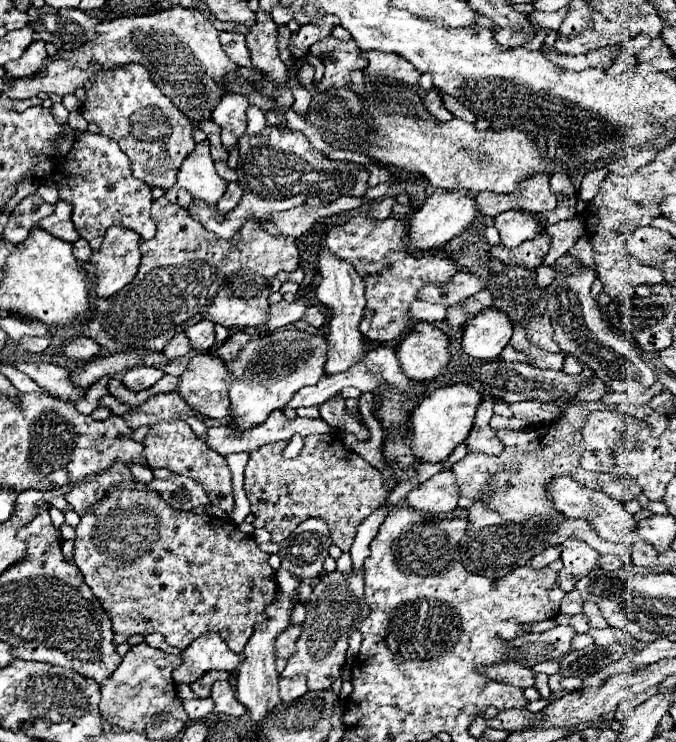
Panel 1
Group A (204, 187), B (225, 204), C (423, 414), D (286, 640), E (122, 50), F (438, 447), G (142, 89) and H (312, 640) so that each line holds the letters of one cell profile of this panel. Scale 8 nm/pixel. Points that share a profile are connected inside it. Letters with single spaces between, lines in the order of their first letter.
A
B
C F
D
E
G
H

